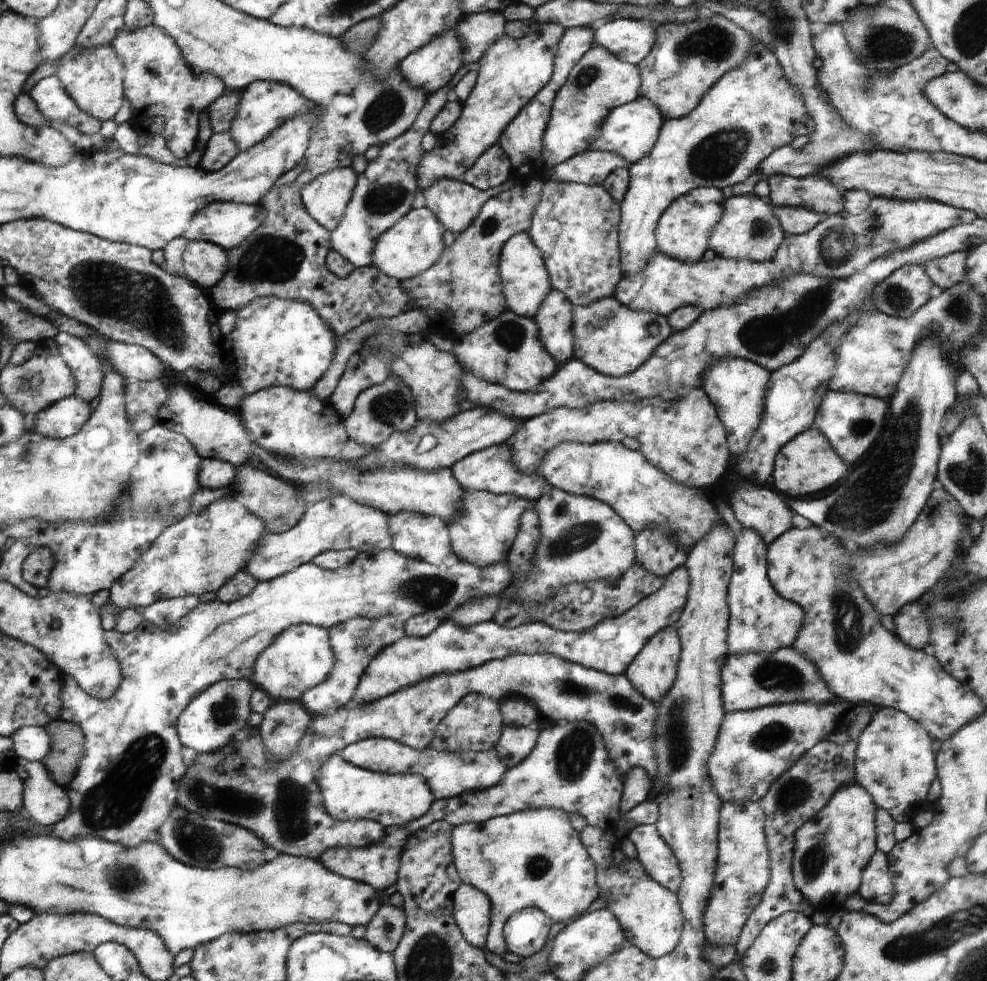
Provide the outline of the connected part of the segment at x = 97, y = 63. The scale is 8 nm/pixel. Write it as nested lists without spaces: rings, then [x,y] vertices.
[[[78,45],[60,61],[56,75],[68,93],[85,112],[102,121],[115,119],[125,103],[125,62],[114,45],[82,47]]]

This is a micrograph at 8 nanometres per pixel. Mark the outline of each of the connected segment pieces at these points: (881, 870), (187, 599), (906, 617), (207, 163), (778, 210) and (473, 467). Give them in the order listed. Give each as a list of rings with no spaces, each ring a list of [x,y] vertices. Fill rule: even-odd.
[[[877,852],[861,875],[857,894],[866,900],[887,904],[893,896],[893,877],[889,872],[888,857]]]
[[[197,595],[166,598],[144,610],[145,619],[160,627],[171,627],[201,604]]]
[[[919,602],[910,603],[893,617],[896,636],[914,649],[929,644],[929,619],[922,607]]]
[[[232,131],[218,133],[210,142],[201,167],[209,172],[223,170],[233,163],[240,153],[239,143]]]
[[[772,204],[773,212],[785,233],[802,235],[817,227],[825,217],[807,207],[778,207]]]
[[[507,443],[493,445],[466,456],[452,467],[452,472],[465,491],[487,491],[496,495],[511,495],[536,502],[541,499],[542,490],[547,485],[538,473],[524,473],[514,462],[513,448]]]

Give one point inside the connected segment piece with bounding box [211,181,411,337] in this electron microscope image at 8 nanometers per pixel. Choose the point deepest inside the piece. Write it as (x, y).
(287, 257)

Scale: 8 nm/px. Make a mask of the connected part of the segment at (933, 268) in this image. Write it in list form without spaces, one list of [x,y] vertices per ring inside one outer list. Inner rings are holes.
[[[966,251],[954,252],[946,257],[931,259],[922,267],[928,274],[930,281],[933,281],[940,291],[944,291],[963,280],[964,272],[966,272],[966,258]]]

